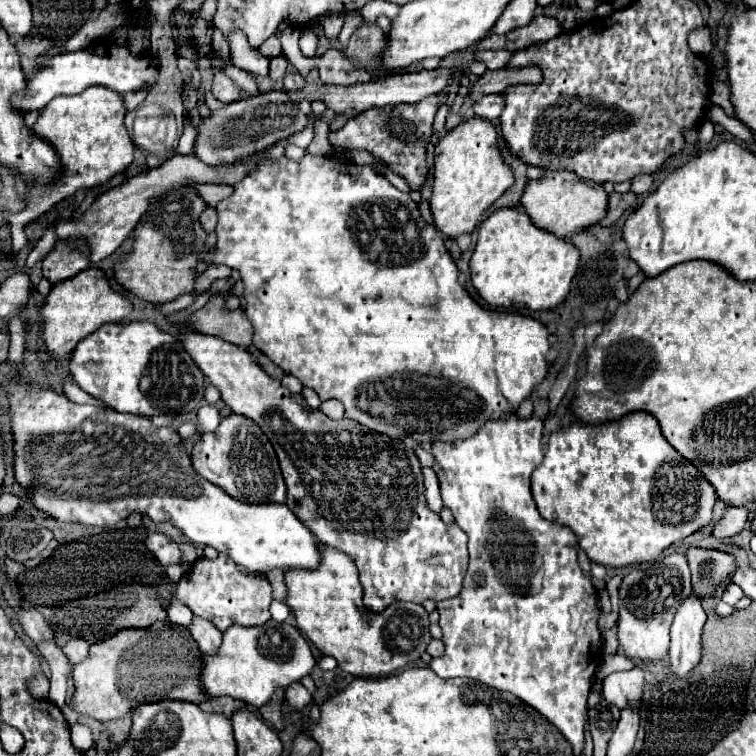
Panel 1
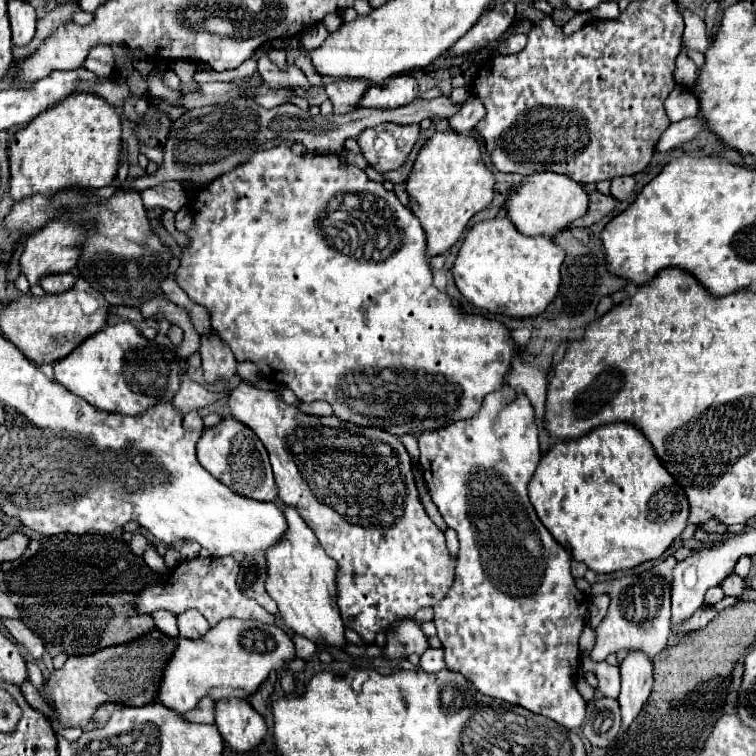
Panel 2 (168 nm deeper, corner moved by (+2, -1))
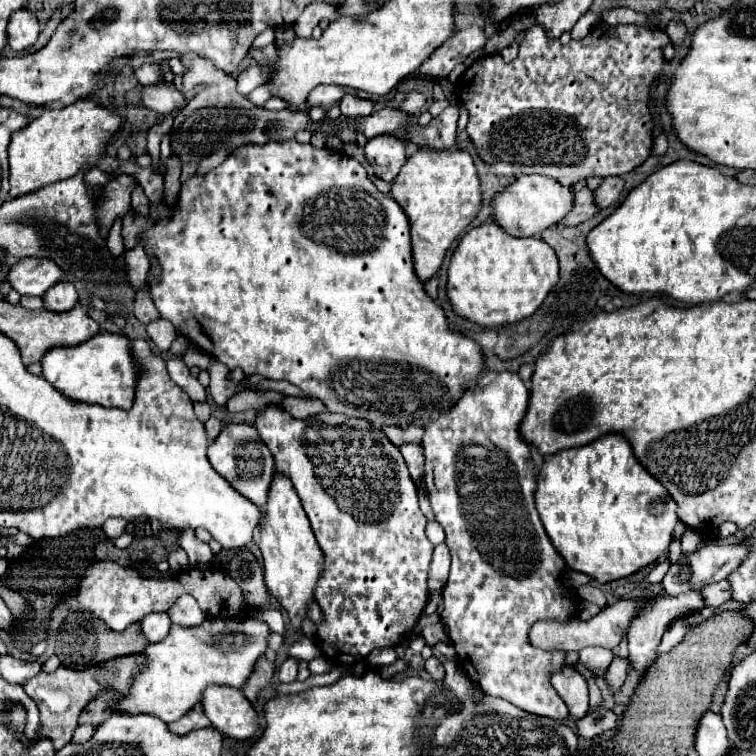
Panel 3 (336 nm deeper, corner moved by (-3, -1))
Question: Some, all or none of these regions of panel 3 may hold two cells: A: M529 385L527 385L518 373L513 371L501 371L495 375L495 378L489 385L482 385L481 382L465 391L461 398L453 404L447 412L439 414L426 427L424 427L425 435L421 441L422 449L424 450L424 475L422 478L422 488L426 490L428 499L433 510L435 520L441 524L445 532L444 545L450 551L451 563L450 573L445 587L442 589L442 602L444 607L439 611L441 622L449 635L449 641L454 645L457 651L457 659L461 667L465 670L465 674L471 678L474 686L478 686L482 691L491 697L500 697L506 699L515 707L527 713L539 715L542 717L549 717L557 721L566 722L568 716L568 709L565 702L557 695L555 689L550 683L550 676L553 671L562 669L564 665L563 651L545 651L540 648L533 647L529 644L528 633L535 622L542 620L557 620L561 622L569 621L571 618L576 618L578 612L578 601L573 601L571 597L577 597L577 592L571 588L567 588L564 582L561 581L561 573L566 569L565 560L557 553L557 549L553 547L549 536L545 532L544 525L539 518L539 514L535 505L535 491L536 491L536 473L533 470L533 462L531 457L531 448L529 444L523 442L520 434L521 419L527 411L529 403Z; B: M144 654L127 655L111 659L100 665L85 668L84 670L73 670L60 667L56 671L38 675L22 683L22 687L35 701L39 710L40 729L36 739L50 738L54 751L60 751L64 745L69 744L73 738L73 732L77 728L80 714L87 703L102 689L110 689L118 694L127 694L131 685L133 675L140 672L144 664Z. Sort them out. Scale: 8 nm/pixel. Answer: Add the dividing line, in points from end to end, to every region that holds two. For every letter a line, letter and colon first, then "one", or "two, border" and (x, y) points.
A: one
B: one

